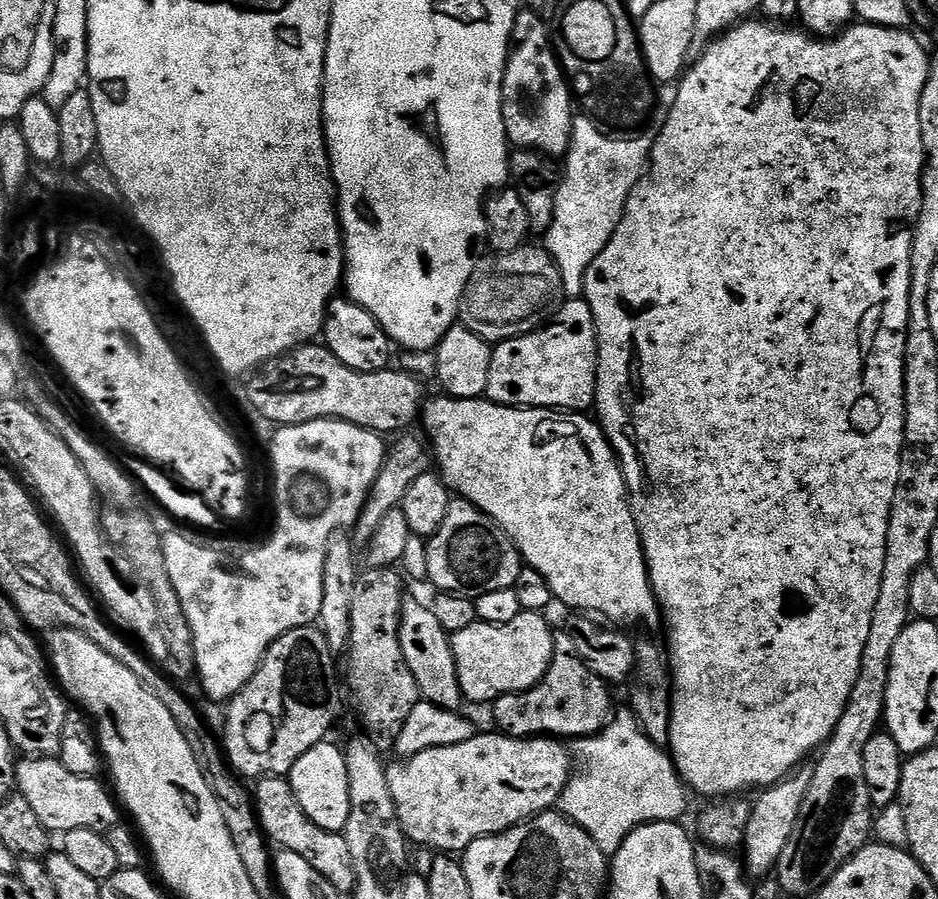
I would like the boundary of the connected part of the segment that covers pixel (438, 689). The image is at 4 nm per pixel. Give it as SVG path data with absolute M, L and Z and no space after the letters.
M408 598L400 607L400 645L402 658L406 658L410 674L414 674L414 682L418 682L421 697L439 708L459 709L462 693L456 677L456 659L452 653L450 634L442 630L438 618L434 618L431 607L425 601L423 604L420 600Z

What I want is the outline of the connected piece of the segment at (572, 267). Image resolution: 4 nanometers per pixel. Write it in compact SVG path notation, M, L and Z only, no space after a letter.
M580 114L573 119L572 141L562 160L564 176L562 172L556 190L554 218L546 233L548 253L562 274L564 295L568 298L583 297L586 270L590 270L590 262L606 250L634 186L647 169L652 151L649 137L632 134L629 140L619 140L616 137L619 135L599 130L604 131L587 115Z

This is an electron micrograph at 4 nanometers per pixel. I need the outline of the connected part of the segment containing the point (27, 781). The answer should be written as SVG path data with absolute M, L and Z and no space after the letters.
M32 756L17 763L14 784L19 795L30 802L34 814L38 814L38 822L42 822L49 833L63 834L78 828L107 830L117 827L117 801L108 797L107 790L98 781L96 776L79 776L66 770L59 758Z

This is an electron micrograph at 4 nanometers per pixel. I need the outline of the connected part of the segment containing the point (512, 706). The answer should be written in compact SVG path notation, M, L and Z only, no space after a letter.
M560 630L555 633L552 661L540 683L524 692L500 696L491 701L490 709L496 719L495 727L505 736L594 736L608 725L614 715L611 691L613 689L598 674L594 674L590 666L586 666L567 631Z

